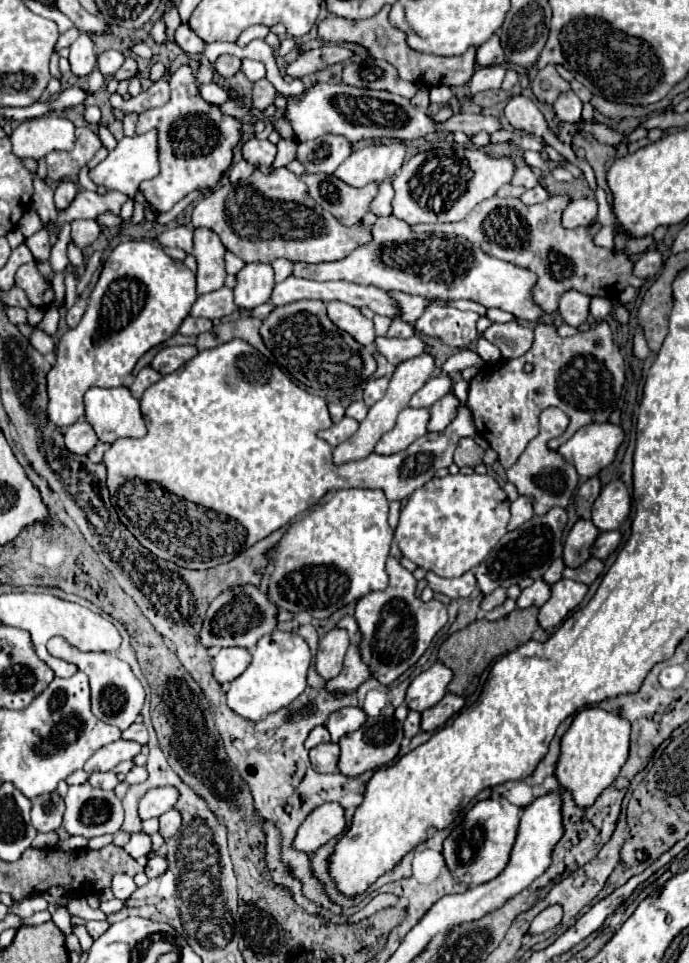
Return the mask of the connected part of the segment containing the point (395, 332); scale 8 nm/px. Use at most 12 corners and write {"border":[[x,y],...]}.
{"border":[[393,320],[387,338],[411,338],[413,326],[401,320]]}

